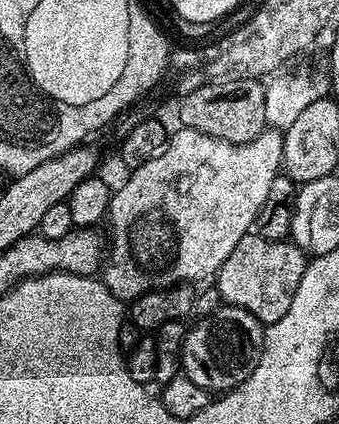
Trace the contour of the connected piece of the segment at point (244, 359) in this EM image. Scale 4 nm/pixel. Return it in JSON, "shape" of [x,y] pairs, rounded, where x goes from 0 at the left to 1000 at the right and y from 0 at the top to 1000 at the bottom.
{"shape":[[[652,719],[619,743],[593,745],[572,759],[584,762],[558,764],[537,807],[534,882],[563,894],[581,913],[599,913],[622,927],[664,927],[711,913],[714,901],[761,868],[761,854],[773,840],[776,764],[764,762],[755,748],[743,748],[743,738],[676,719]]]}

